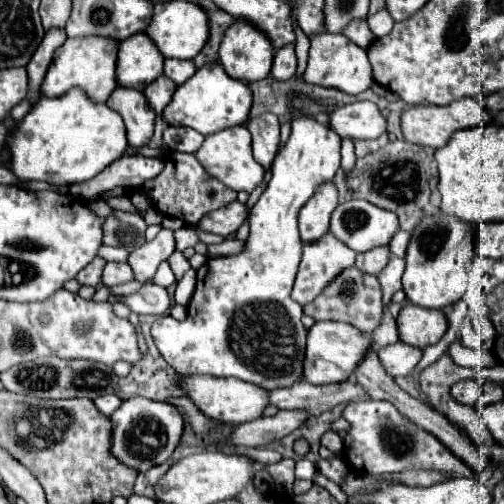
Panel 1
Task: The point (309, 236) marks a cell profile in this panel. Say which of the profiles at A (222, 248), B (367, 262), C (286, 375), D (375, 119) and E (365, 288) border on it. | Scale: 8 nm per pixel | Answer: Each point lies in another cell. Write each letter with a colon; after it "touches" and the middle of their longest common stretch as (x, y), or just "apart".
A: apart
B: apart
C: touches (303, 206)
D: apart
E: apart

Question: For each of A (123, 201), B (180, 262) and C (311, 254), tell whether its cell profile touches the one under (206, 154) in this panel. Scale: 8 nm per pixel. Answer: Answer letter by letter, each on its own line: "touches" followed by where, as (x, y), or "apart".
A: apart
B: apart
C: apart

